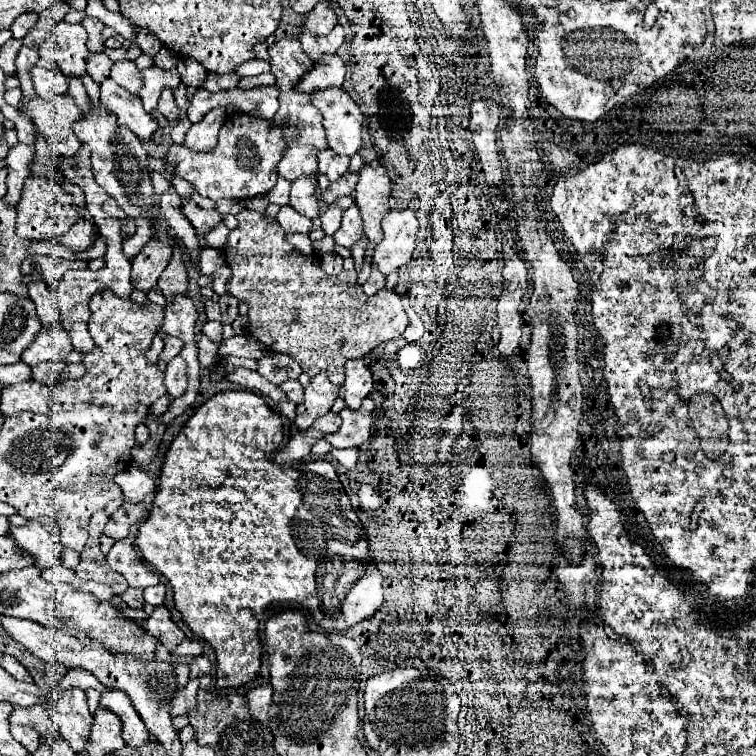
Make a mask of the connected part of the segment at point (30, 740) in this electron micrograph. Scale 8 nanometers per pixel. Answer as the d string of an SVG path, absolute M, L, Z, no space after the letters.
M11 725L13 737L27 747L29 753L35 753L39 747L39 733L33 727L21 727L21 725Z

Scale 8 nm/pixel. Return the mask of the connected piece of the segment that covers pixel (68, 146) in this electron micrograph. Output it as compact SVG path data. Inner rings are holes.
M69 95L41 99L35 97L27 111L31 113L35 127L45 135L45 139L53 145L57 155L73 157L81 149L81 141L73 133L73 123L83 117L83 111L73 103Z

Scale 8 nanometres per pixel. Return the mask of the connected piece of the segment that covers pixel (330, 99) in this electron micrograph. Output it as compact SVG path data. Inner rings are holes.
M327 87L311 95L311 103L325 117L329 147L337 155L355 155L361 147L361 111L339 87Z

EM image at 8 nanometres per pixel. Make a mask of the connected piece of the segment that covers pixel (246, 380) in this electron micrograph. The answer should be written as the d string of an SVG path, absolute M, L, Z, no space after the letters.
M239 367L239 369L235 369L233 373L227 373L227 379L229 379L231 383L237 383L237 385L245 387L245 389L257 389L257 391L261 391L263 395L271 397L273 401L283 401L283 399L287 399L285 393L283 393L277 385L269 383L269 381L267 381L263 375L259 375L257 371L249 371L249 369Z

